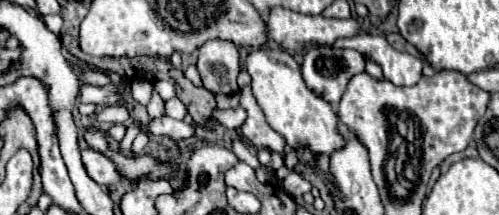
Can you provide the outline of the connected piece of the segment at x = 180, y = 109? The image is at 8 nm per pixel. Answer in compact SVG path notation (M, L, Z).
M174 97L174 99L166 101L166 115L168 115L168 117L184 119L184 115L186 115L186 113L188 113L188 111L186 111L186 105L184 105L178 97Z

